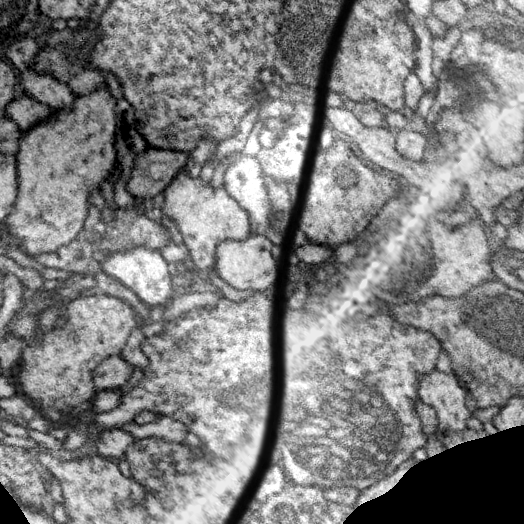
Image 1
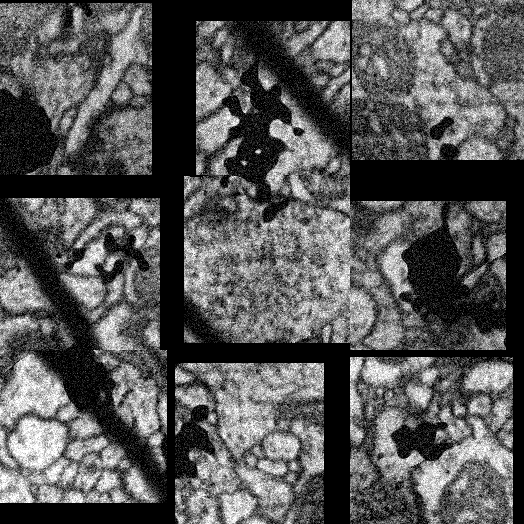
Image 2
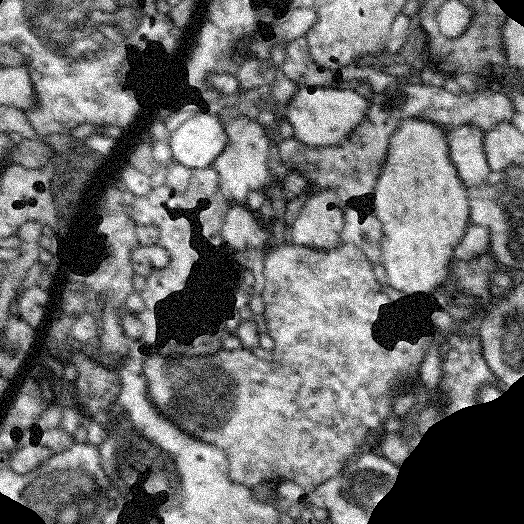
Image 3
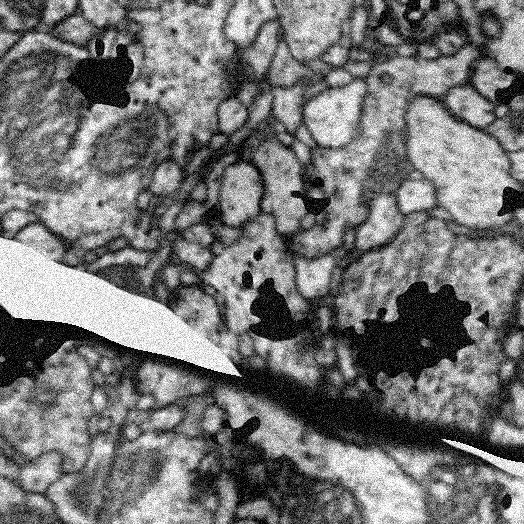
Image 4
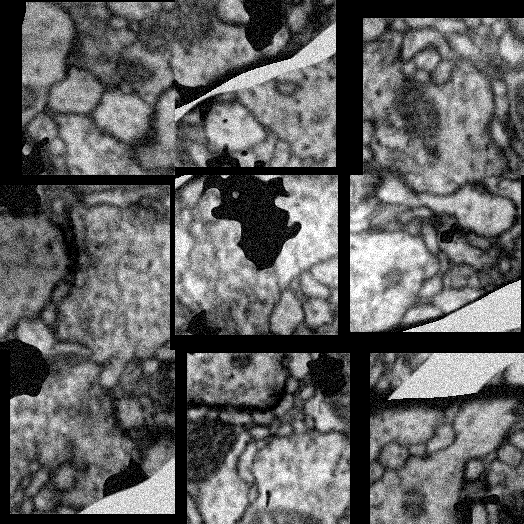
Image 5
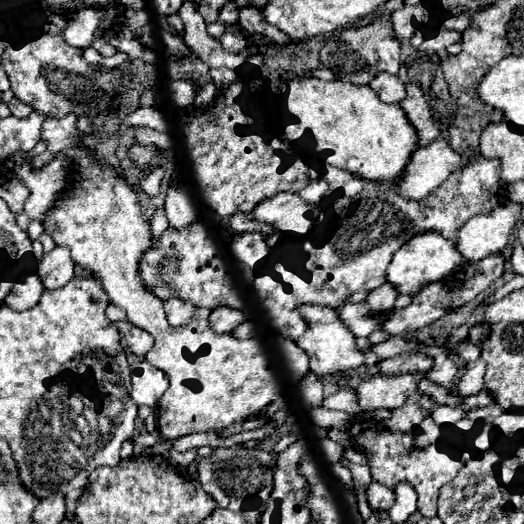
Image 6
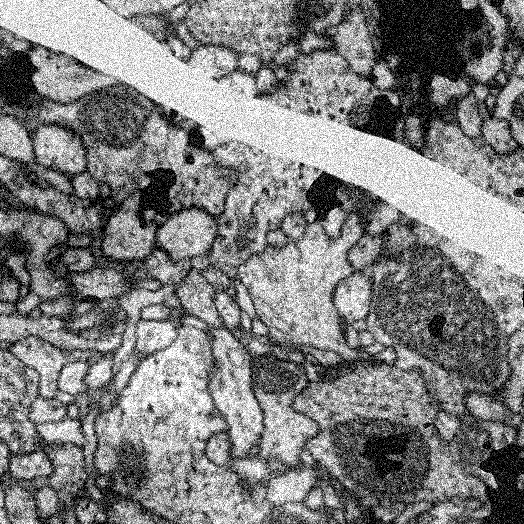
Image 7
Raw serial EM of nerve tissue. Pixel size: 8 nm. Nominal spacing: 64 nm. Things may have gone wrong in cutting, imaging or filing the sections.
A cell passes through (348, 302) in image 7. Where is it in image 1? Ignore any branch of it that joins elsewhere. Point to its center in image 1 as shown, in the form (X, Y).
(411, 144)

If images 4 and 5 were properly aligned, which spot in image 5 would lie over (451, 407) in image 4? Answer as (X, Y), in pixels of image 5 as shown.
(41, 401)

